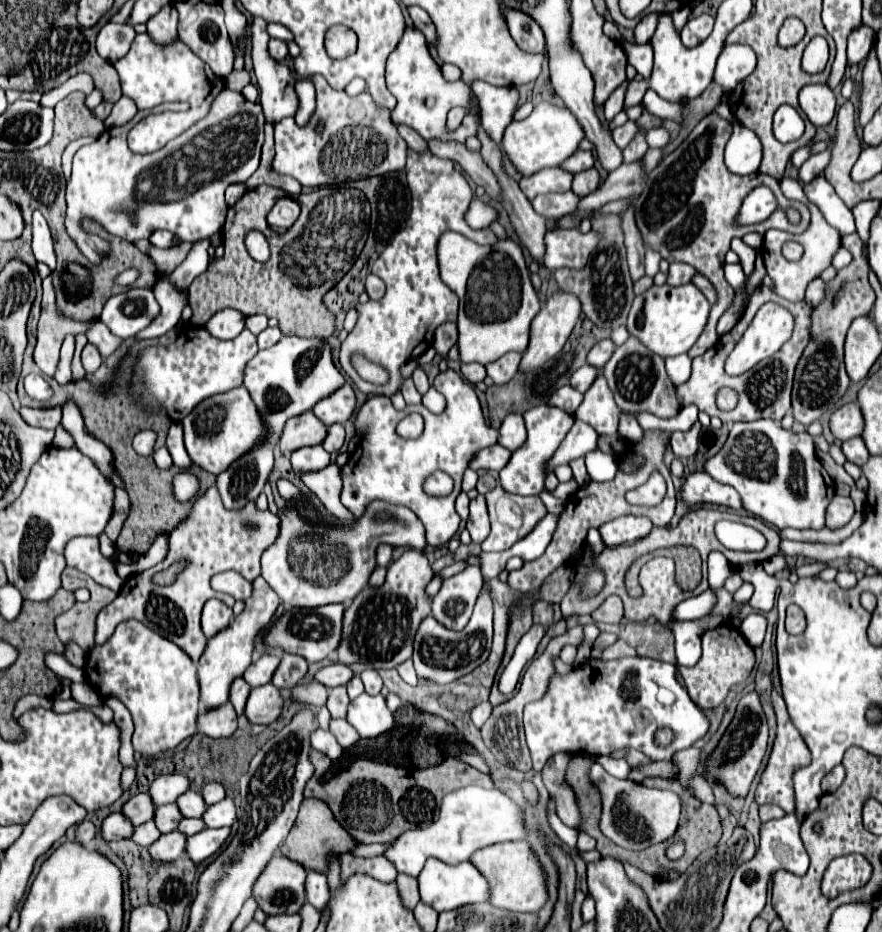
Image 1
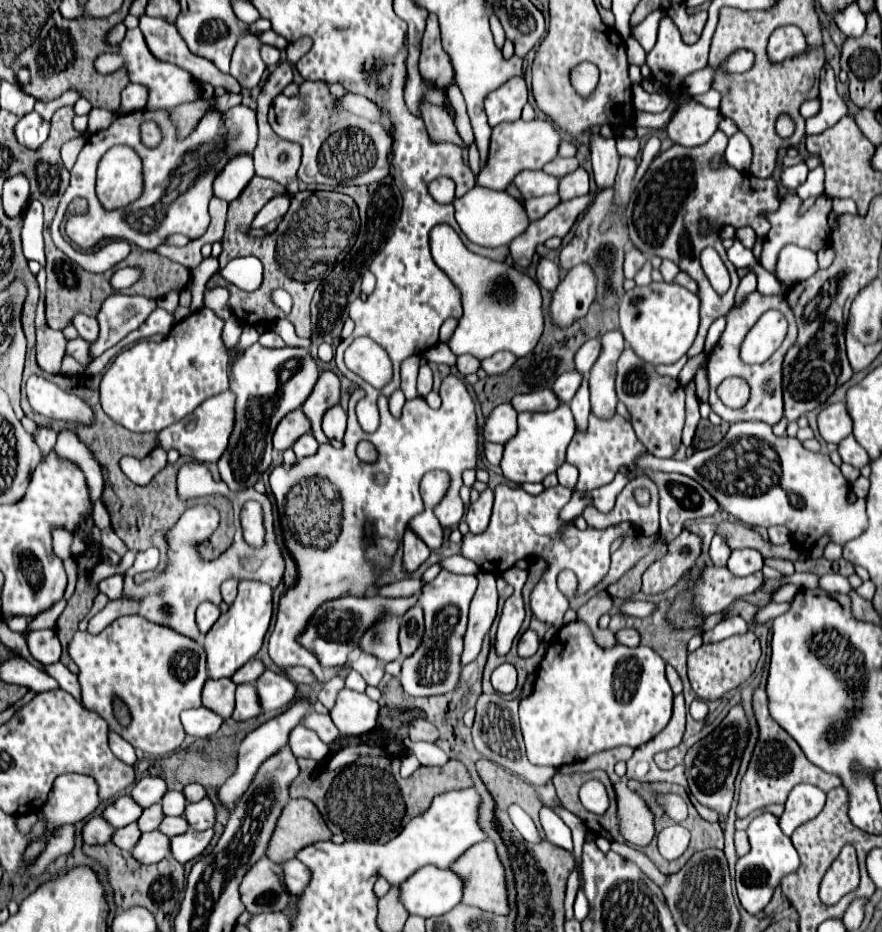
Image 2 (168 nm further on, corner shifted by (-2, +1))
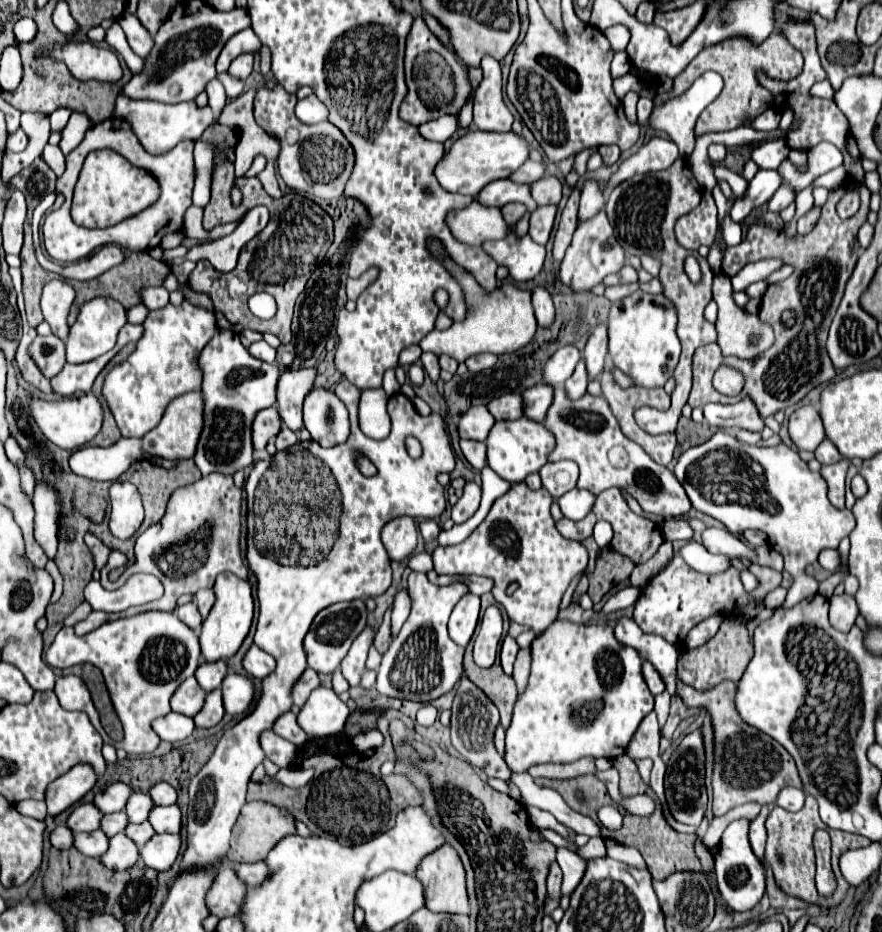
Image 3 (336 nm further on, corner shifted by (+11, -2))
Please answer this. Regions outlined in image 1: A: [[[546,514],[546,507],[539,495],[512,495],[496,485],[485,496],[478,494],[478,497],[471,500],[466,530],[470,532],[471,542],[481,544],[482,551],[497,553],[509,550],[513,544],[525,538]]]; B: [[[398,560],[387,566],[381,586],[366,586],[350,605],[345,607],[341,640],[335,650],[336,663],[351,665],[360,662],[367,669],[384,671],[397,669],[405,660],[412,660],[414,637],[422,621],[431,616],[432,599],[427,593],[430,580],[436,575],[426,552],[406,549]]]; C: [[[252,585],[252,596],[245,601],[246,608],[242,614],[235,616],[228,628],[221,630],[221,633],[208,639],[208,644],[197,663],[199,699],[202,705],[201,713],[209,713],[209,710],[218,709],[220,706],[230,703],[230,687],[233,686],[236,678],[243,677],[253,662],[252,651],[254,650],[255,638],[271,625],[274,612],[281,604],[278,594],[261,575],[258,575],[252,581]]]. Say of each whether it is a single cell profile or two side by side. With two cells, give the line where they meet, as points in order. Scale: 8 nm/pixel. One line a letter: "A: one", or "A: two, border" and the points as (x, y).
A: two, border (485, 496), (490, 530), (481, 543)
B: one
C: one

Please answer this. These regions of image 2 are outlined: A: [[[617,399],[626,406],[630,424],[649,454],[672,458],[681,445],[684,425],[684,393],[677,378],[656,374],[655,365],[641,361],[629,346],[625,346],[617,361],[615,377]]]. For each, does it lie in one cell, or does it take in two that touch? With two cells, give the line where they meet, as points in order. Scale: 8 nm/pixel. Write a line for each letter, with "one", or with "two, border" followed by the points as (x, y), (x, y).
A: one

